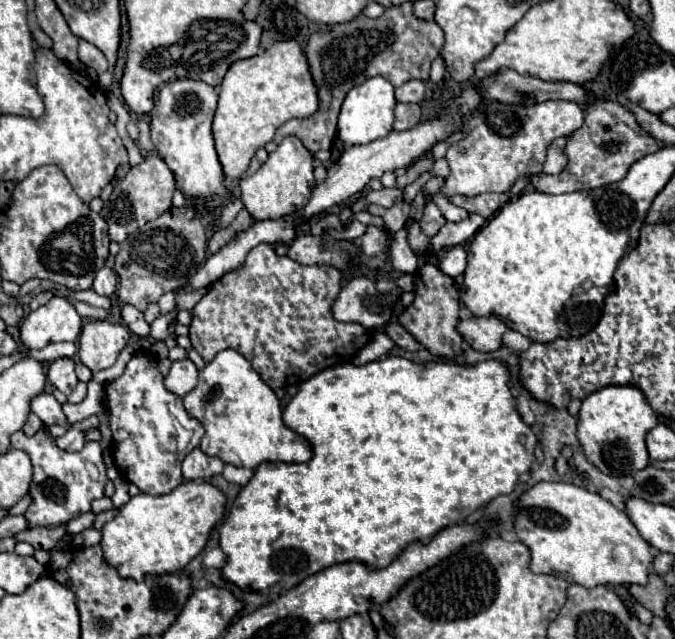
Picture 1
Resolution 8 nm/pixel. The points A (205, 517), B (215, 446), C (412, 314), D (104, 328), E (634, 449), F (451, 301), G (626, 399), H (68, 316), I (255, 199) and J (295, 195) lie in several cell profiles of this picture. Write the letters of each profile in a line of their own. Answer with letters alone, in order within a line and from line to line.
A
B
C F
D
E G
H
I J

